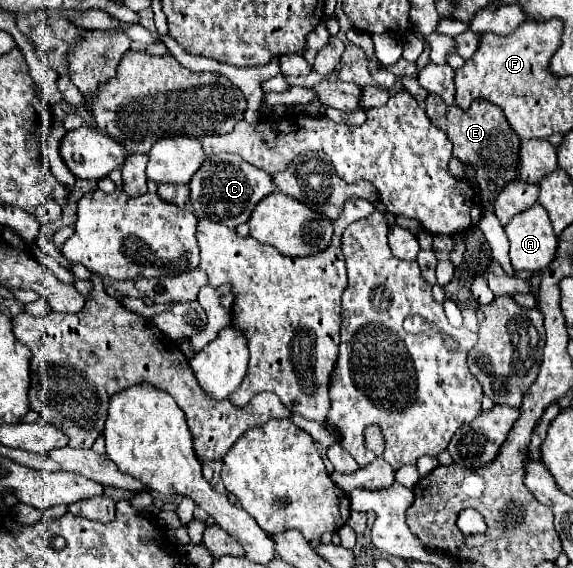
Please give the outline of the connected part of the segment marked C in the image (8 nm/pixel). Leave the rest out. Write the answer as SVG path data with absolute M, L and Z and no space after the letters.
M216 154L214 158L206 158L202 166L196 170L194 178L188 182L190 186L190 204L198 218L206 216L214 222L222 222L230 228L246 222L254 210L254 206L268 194L276 190L270 174L258 170L256 166L246 164L238 154Z

